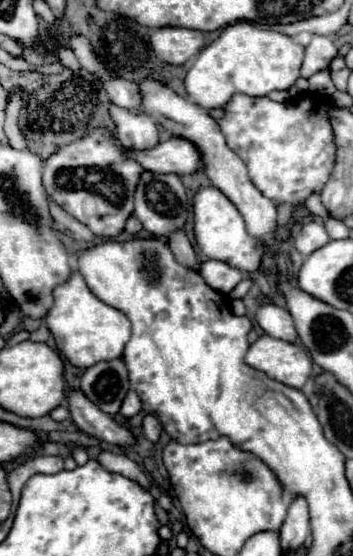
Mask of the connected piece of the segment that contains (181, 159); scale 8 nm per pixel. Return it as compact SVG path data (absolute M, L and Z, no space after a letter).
M172 137L164 143L158 143L154 149L126 149L126 153L138 161L146 171L152 173L176 173L176 175L188 175L200 169L200 153L198 149L182 139Z

